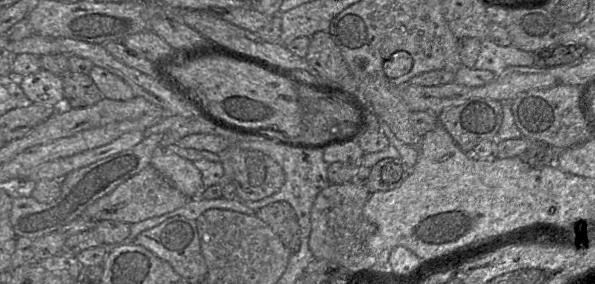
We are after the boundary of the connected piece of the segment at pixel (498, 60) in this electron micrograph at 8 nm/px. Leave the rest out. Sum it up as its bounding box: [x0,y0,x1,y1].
[474,37,534,75]

